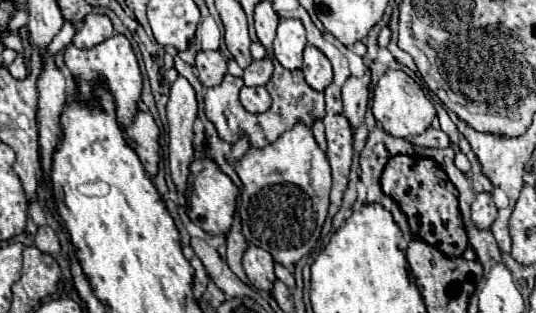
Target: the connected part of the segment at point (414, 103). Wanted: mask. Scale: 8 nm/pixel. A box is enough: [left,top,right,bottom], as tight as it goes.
[373,70,435,138]

